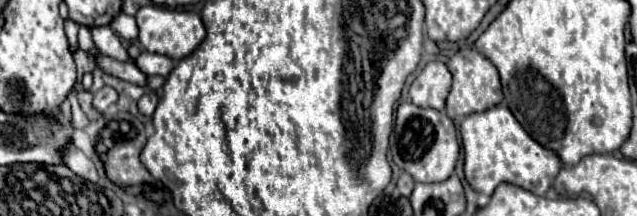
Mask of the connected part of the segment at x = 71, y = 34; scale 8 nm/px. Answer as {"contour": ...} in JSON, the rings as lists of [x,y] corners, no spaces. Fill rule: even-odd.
{"contour":[[[66,21],[66,25],[64,25],[64,31],[66,31],[66,39],[68,39],[68,49],[70,49],[70,53],[76,53],[78,51],[78,31],[80,25],[74,21]]]}

